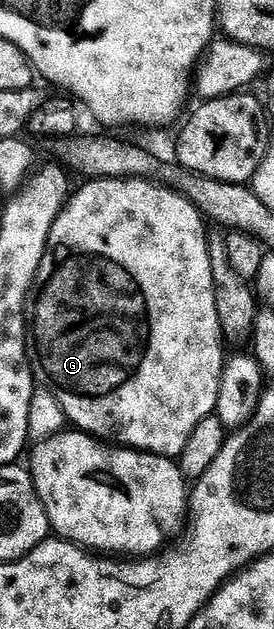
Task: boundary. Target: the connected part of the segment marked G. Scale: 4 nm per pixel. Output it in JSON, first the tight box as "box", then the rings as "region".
{"box":[26,178,224,458],"region":[[[94,178],[86,183],[79,192],[77,189],[71,195],[60,215],[53,217],[49,225],[50,237],[46,243],[46,253],[38,273],[34,275],[26,321],[26,357],[30,359],[30,372],[34,375],[35,385],[46,388],[52,398],[56,398],[67,421],[77,431],[87,432],[95,440],[109,442],[114,446],[177,458],[182,455],[184,446],[188,446],[192,430],[196,430],[204,418],[215,415],[224,367],[224,337],[216,310],[212,262],[208,258],[208,224],[187,196],[150,178]]]}

